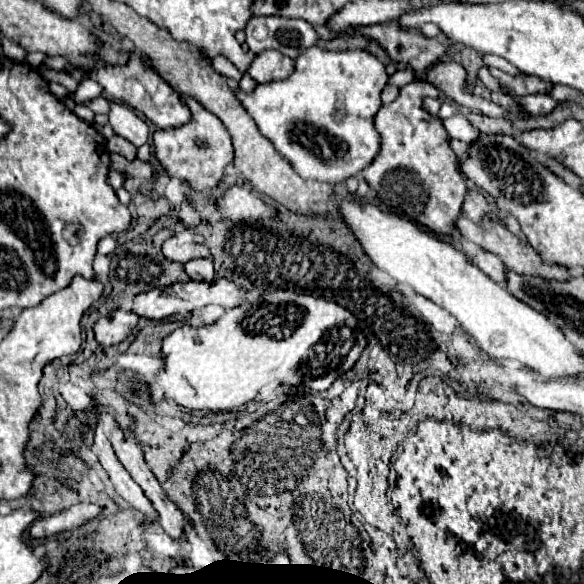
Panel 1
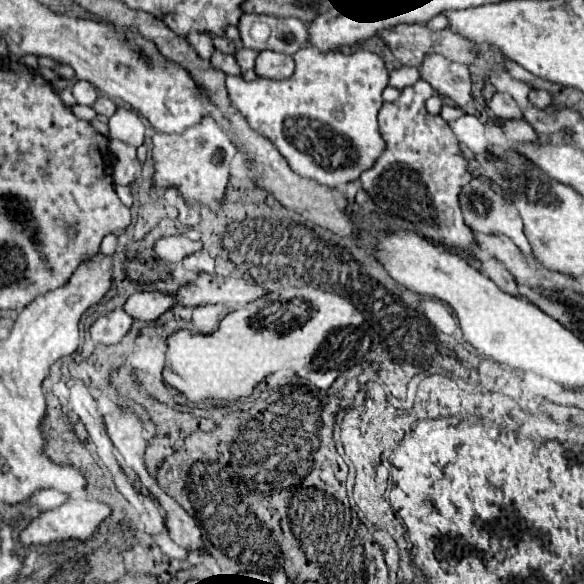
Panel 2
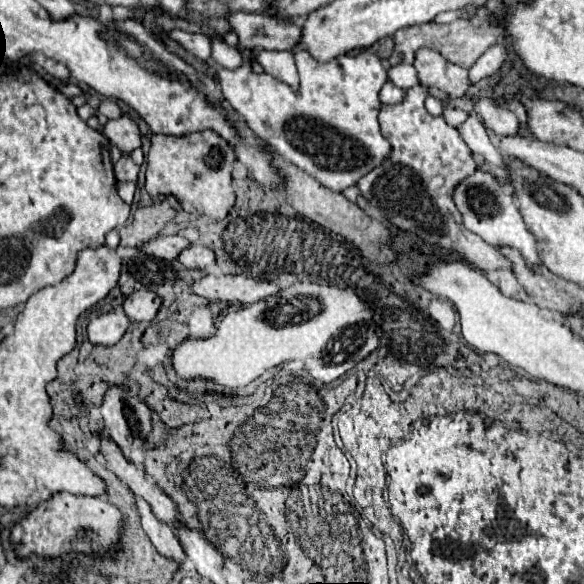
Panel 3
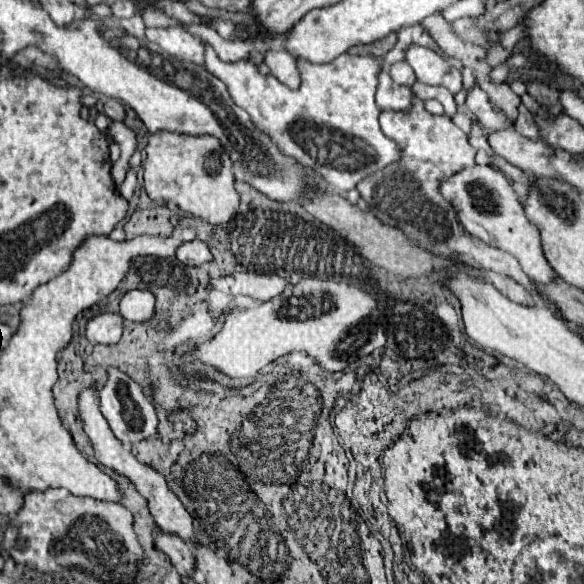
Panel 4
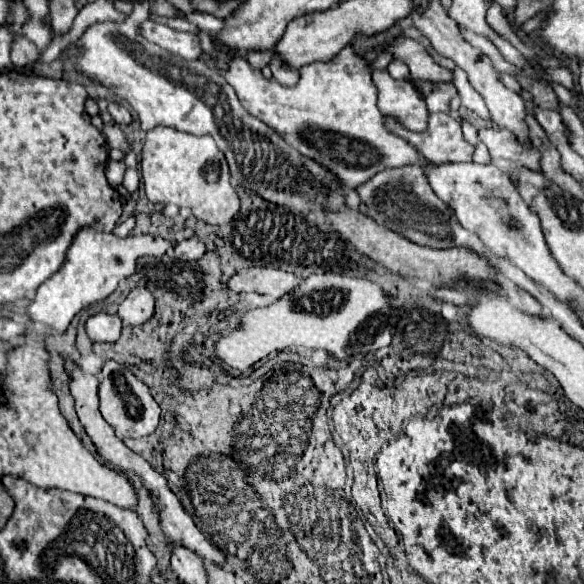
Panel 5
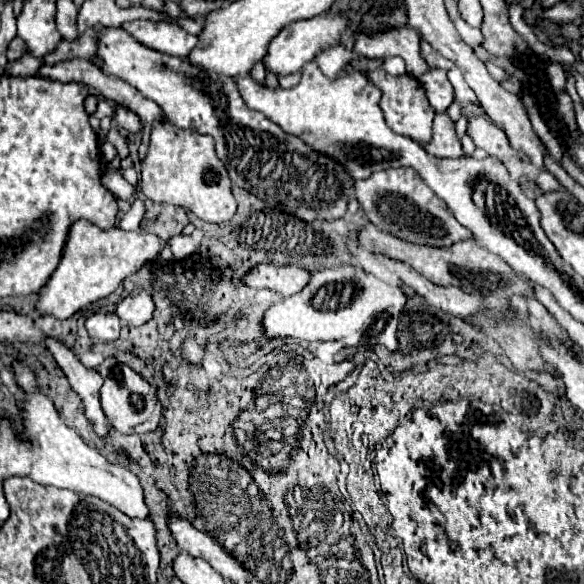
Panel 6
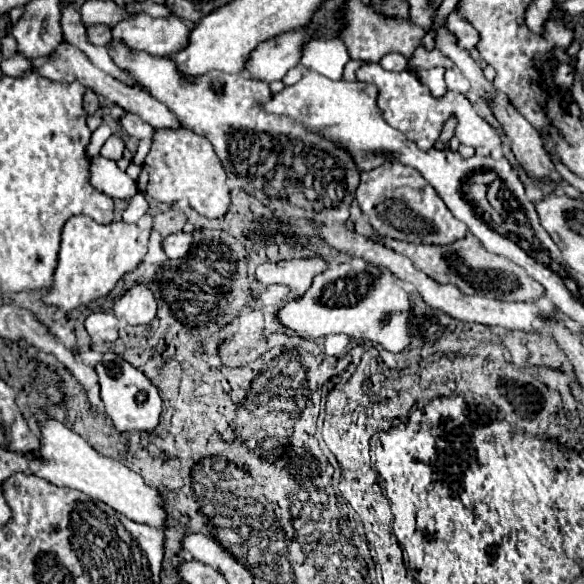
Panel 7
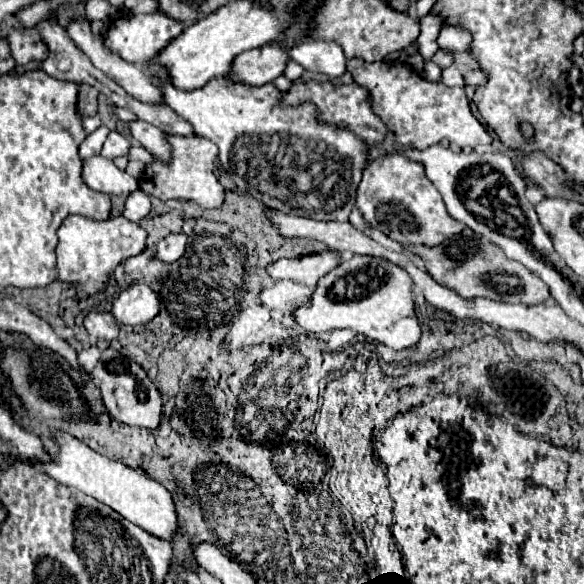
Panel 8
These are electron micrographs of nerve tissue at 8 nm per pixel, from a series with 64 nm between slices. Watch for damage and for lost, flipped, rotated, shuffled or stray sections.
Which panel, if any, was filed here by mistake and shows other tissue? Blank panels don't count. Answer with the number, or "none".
none

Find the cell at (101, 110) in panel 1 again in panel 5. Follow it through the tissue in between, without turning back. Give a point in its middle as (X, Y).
(122, 117)

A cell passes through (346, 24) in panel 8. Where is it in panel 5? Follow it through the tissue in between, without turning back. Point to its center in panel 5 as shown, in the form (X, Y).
(423, 67)

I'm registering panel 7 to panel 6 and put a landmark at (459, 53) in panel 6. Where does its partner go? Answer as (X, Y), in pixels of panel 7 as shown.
(459, 53)

